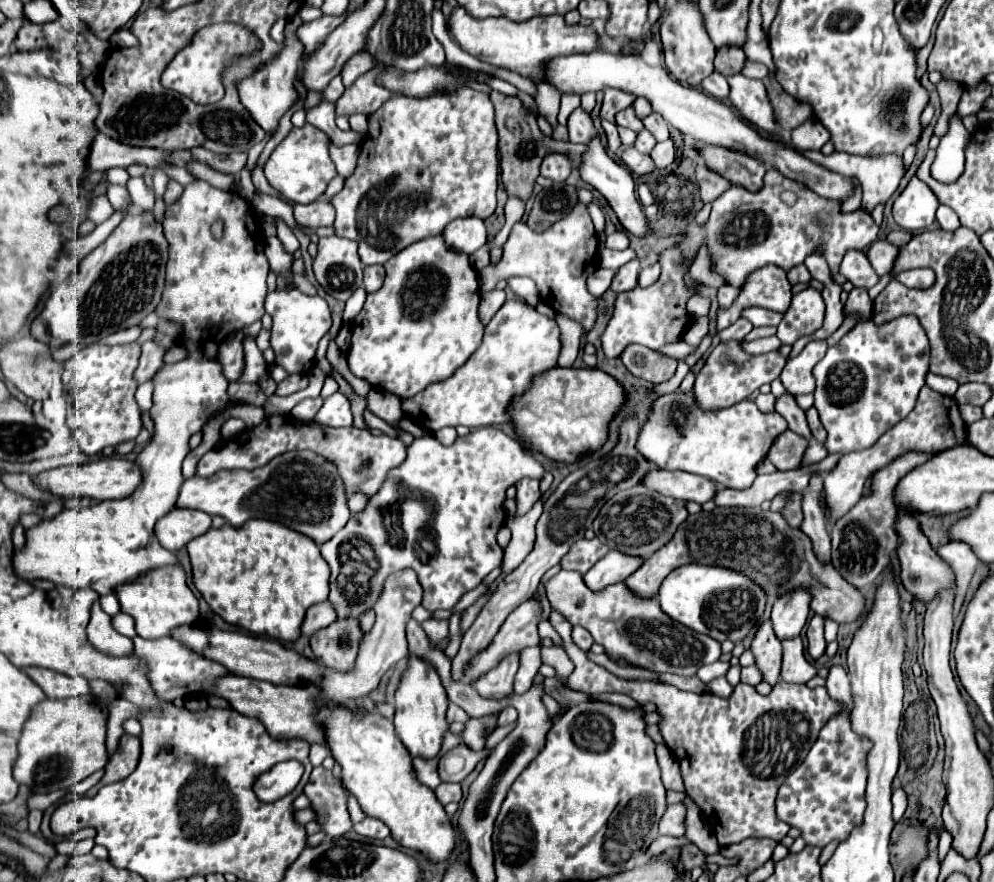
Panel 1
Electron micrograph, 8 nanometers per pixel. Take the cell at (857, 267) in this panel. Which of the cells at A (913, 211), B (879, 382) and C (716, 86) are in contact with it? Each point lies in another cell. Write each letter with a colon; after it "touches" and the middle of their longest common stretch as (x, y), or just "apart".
A: apart
B: apart
C: apart

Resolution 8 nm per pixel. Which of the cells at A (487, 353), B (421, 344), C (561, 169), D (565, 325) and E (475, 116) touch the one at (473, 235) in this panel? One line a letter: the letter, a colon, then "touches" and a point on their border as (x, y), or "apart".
A: apart
B: touches (453, 249)
C: apart
D: apart
E: touches (464, 217)

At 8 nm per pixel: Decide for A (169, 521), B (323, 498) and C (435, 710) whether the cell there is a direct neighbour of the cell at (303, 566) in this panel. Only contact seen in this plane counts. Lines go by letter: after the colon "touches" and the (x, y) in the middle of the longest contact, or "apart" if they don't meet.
A: touches (197, 536)
B: touches (275, 522)
C: apart

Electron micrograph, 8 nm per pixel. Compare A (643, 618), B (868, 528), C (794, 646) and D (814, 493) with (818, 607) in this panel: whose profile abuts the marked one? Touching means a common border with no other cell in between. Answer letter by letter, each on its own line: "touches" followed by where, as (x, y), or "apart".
A: touches (637, 593)
B: touches (845, 578)
C: apart
D: touches (812, 546)

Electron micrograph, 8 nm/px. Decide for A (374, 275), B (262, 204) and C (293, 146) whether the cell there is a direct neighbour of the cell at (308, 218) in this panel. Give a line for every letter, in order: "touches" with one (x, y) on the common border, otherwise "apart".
A: apart
B: touches (298, 222)
C: touches (308, 202)

